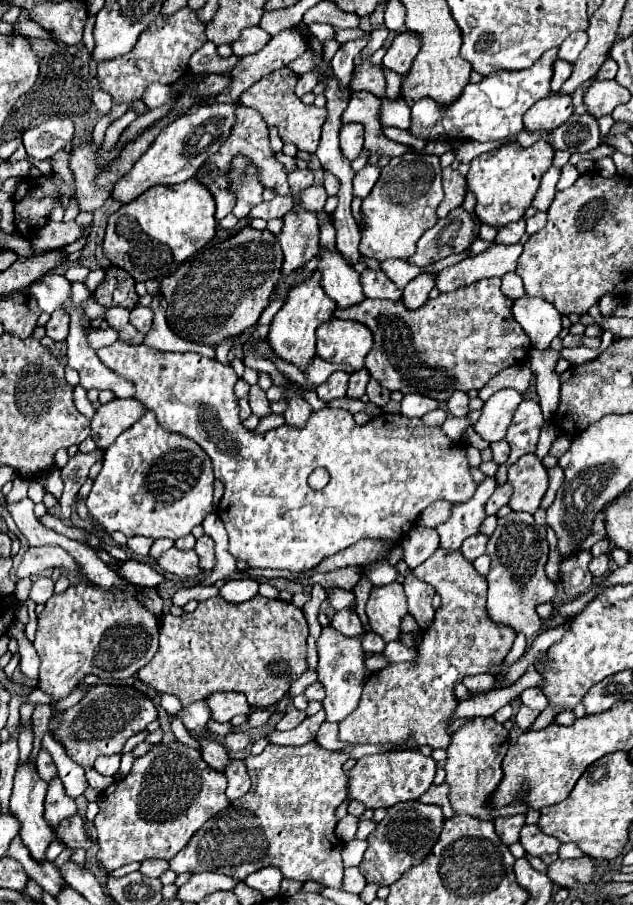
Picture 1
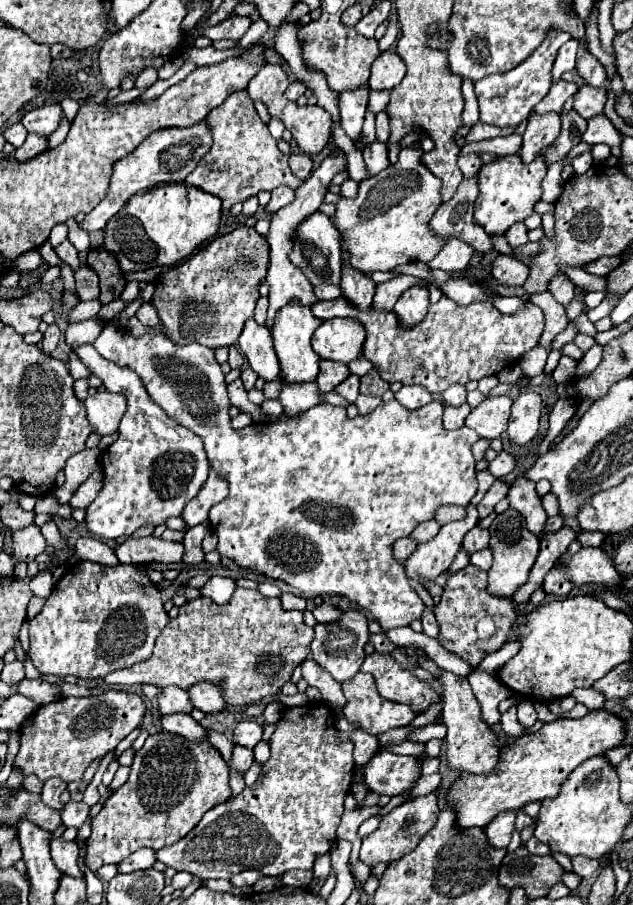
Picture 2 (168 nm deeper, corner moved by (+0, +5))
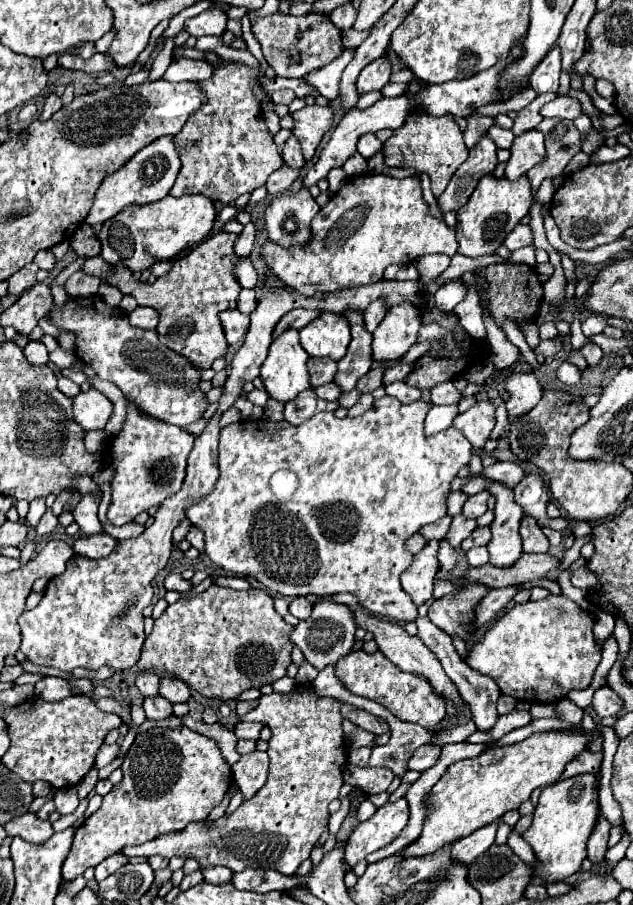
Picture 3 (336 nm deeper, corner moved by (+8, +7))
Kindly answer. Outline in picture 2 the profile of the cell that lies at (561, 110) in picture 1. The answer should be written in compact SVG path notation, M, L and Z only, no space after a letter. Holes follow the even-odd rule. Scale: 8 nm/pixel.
M532 113L528 117L528 127L524 133L524 143L520 157L524 163L530 163L538 153L542 153L560 133L560 115L558 113Z

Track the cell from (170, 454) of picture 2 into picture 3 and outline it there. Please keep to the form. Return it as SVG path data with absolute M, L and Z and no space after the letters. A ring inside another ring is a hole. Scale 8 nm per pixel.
M128 405L124 429L112 439L108 451L108 463L116 469L112 479L112 501L108 507L108 521L112 525L134 521L138 513L148 511L152 505L160 505L168 495L180 489L188 451L192 451L192 439L194 435L184 429L160 423L158 419L148 419L148 415L140 415L140 411Z

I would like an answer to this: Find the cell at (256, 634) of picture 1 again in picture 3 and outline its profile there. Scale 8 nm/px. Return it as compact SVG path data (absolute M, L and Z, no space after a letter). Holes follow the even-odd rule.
M212 585L202 595L192 599L180 599L174 605L168 605L160 619L154 621L154 629L144 641L142 657L138 661L140 671L154 669L158 673L174 673L178 679L194 687L200 695L210 699L234 699L246 689L260 689L266 683L286 675L288 665L292 663L290 651L294 643L288 639L292 625L288 625L274 609L272 597L262 589L234 591L226 587Z

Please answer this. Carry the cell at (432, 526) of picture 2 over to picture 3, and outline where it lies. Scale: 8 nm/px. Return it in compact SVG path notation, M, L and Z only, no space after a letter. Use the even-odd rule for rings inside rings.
M446 515L446 517L442 517L440 521L430 523L428 527L422 527L422 529L420 529L420 535L426 537L426 539L438 539L438 541L440 541L440 539L446 537L446 533L448 533L448 529L450 529L450 523L452 523L452 517Z

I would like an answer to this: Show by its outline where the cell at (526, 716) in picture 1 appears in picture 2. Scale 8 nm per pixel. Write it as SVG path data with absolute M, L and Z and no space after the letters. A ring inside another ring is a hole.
M522 701L520 705L518 705L518 721L522 723L522 725L526 725L526 727L532 727L534 723L536 723L536 711L534 711L534 707L532 707L532 701Z

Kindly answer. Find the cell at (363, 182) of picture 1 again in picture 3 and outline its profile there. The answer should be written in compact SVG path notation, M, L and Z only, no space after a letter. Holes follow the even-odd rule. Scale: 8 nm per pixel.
M364 133L360 139L358 139L358 151L366 157L366 159L370 159L376 151L380 151L382 149L382 141L374 135L374 133Z

